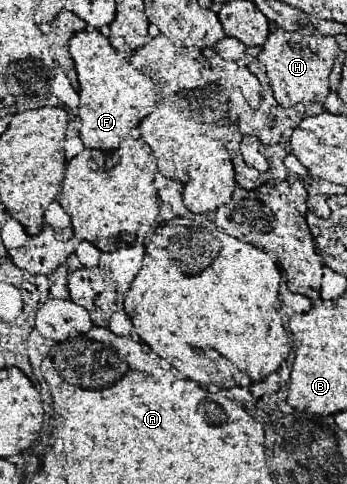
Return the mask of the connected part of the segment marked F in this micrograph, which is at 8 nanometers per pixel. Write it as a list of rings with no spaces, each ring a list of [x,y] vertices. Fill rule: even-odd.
[[[93,28],[75,32],[69,38],[69,54],[75,60],[81,84],[79,136],[87,148],[117,150],[123,138],[129,136],[131,128],[137,128],[139,122],[155,110],[155,86],[151,78],[147,78],[143,72],[137,72],[131,66],[123,64],[117,58],[117,50],[109,44],[109,40]]]

